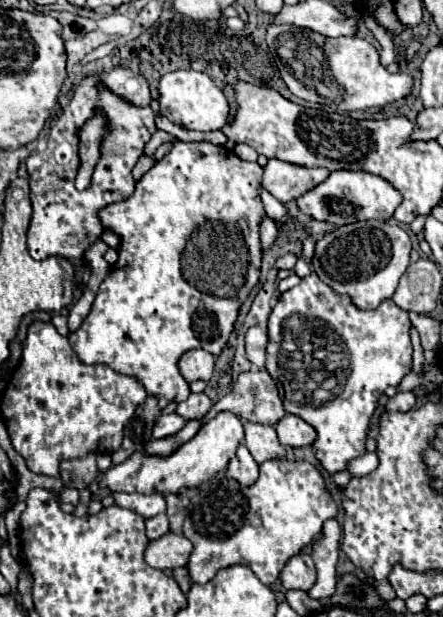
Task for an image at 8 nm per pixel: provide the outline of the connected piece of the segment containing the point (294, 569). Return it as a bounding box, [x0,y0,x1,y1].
[281,555,317,591]

